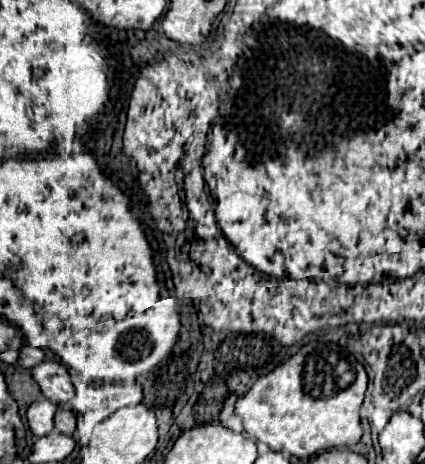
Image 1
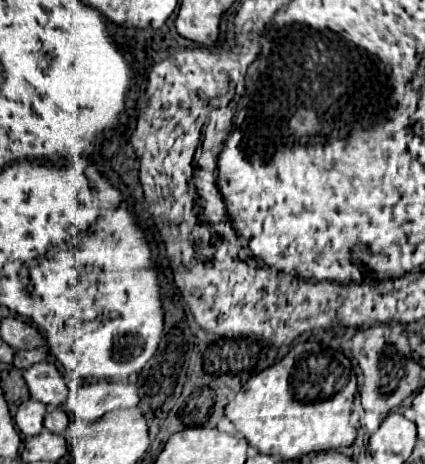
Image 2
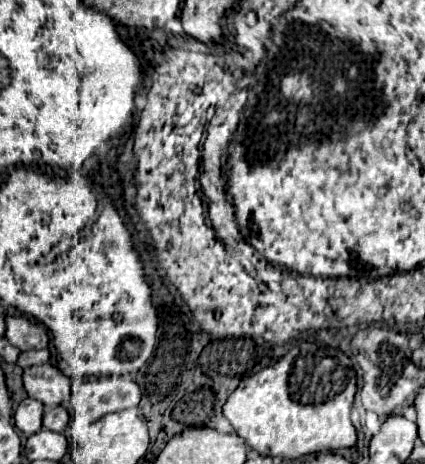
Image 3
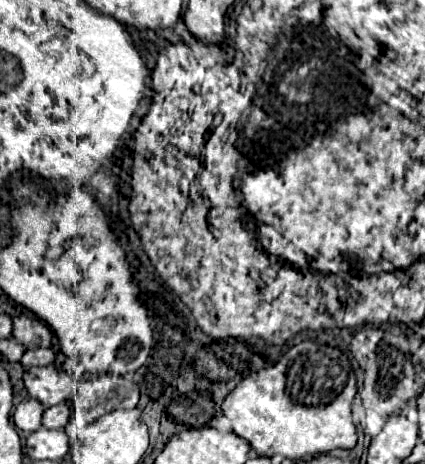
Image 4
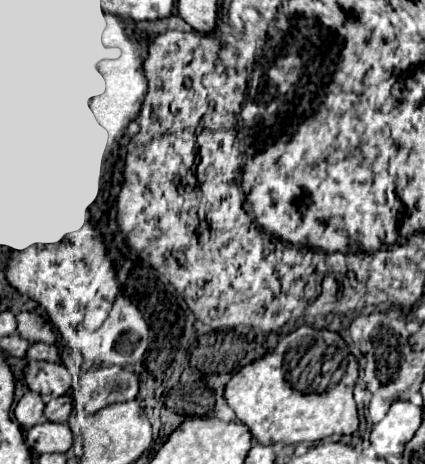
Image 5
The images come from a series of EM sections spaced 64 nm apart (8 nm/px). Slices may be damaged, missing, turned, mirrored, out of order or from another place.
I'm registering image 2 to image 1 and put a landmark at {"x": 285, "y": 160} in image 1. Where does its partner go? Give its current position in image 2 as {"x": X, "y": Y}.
{"x": 294, "y": 158}

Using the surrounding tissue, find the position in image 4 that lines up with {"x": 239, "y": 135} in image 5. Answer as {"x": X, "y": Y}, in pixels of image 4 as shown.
{"x": 246, "y": 147}

